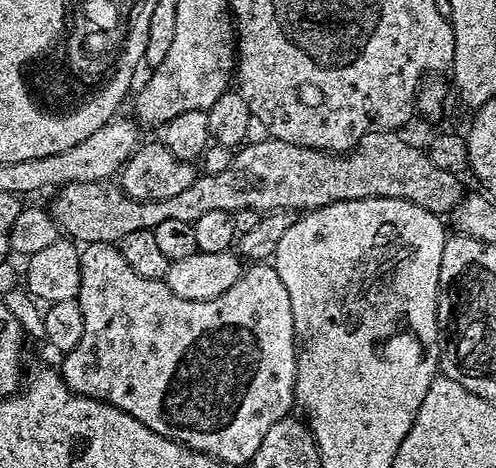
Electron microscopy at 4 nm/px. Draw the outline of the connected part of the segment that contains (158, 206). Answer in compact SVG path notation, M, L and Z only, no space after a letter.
M375 129L362 135L353 149L342 154L275 139L245 144L233 152L230 167L218 171L218 175L201 172L186 191L171 199L139 201L126 195L119 184L111 180L70 183L55 190L50 212L61 234L77 243L118 243L133 231L153 230L158 223L167 223L170 219L192 223L209 211L230 214L243 209L311 211L343 201L375 197L406 199L431 213L449 214L464 198L466 186L460 182L463 180L455 173L434 167L423 148L415 149L400 136L396 131Z

